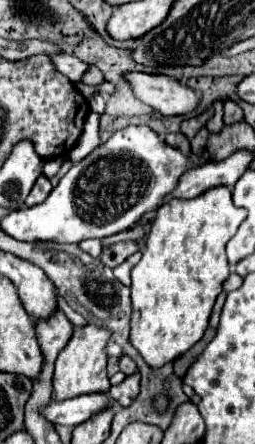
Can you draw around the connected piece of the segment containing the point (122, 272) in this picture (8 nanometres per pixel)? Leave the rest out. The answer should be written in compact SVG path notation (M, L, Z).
M142 253L130 255L122 265L118 265L118 267L114 269L114 277L116 277L122 285L130 285L130 271L132 271L132 267L140 261L140 255L142 255Z

